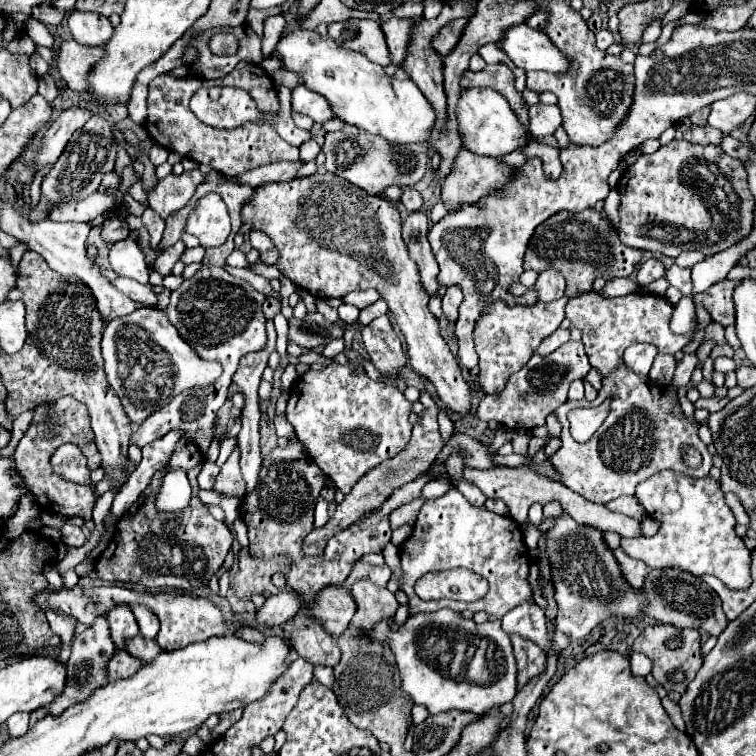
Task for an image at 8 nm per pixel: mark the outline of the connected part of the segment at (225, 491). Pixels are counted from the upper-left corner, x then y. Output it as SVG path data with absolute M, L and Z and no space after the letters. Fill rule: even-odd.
M237 448L229 456L229 460L221 466L221 472L215 480L213 490L223 494L223 496L233 496L233 498L245 496L245 480L243 480L241 470L239 470L239 450Z

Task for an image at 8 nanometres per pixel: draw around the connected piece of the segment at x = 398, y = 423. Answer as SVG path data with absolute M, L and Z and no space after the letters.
M333 362L323 370L309 370L295 384L285 412L287 420L295 428L297 438L303 442L307 454L323 470L323 474L331 482L335 482L337 490L341 490L343 494L349 494L351 488L357 484L357 480L365 476L371 468L375 468L375 464L389 460L407 446L413 428L409 424L409 414L411 414L411 402L403 396L403 392L399 392L393 386L379 384L367 378L359 362L347 362L347 364Z

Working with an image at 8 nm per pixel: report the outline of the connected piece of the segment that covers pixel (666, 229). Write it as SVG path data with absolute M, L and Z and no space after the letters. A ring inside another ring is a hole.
M725 136L721 148L671 140L655 154L643 154L635 164L627 166L617 184L621 198L619 240L629 248L677 258L685 250L699 250L711 256L749 236L755 198L741 164L749 162L749 146L733 136ZM711 226L723 228L723 232L709 234Z

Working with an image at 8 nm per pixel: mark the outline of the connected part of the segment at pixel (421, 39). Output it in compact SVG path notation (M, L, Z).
M445 4L443 12L433 18L433 20L419 20L419 24L415 24L415 28L411 30L411 38L409 38L409 44L407 44L407 54L401 62L401 68L407 72L407 76L419 86L419 90L425 94L425 98L433 104L437 116L439 116L439 122L435 124L435 132L439 132L439 128L443 128L443 112L447 108L447 98L443 96L443 60L441 56L437 54L437 50L431 46L431 38L439 32L439 28L443 28L443 24L455 20L455 18L463 18L463 16L471 16L469 14L469 8L471 6L461 6L461 4Z

